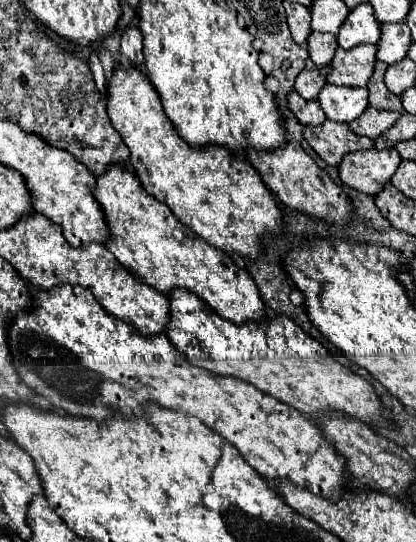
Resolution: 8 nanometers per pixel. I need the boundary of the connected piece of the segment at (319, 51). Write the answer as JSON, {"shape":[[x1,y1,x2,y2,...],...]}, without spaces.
{"shape":[[312,32,308,36,308,52,310,52,310,58,312,62,322,68,322,66,328,66,334,58,334,52,338,48,338,42,336,42,336,36,334,34,324,34,324,32]]}

